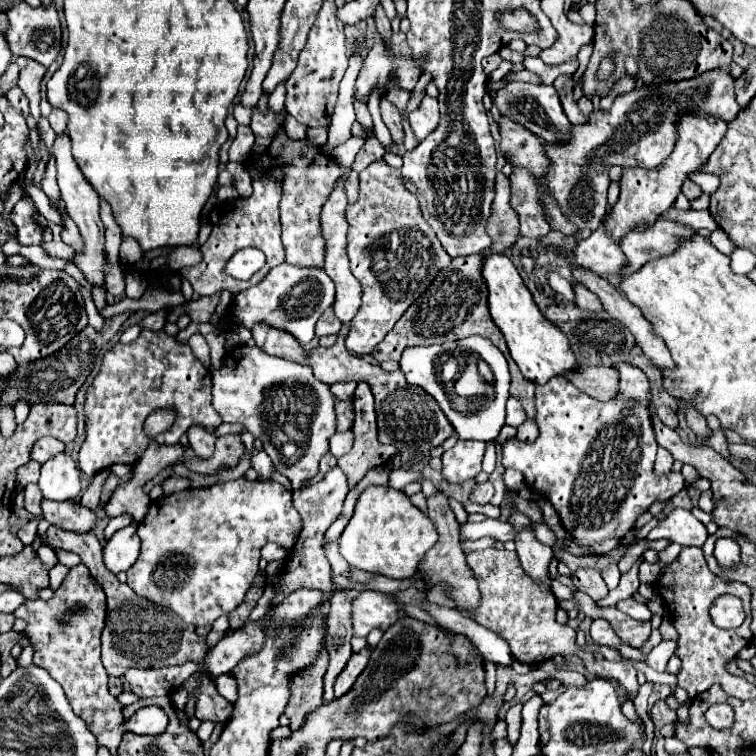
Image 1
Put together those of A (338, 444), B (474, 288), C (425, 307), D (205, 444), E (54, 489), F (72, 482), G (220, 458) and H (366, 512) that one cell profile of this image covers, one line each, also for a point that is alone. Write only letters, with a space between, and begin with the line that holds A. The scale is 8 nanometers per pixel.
A
B C
D
E F
G
H

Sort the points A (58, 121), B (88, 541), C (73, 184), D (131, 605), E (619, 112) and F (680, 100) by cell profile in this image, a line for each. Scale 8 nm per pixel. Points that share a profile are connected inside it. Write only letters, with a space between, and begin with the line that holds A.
A
B D
C
E F

